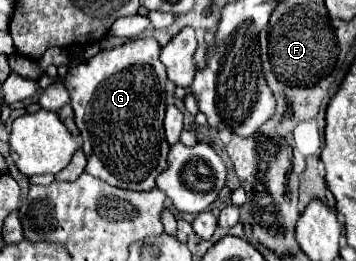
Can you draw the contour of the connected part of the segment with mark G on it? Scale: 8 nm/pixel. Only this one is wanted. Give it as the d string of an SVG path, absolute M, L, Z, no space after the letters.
M155 38L127 40L69 68L63 78L51 78L46 73L39 78L41 88L53 82L65 84L83 138L83 152L89 160L85 170L111 186L153 190L159 170L167 166L169 144L163 132L167 72L159 60L159 52L161 46Z

